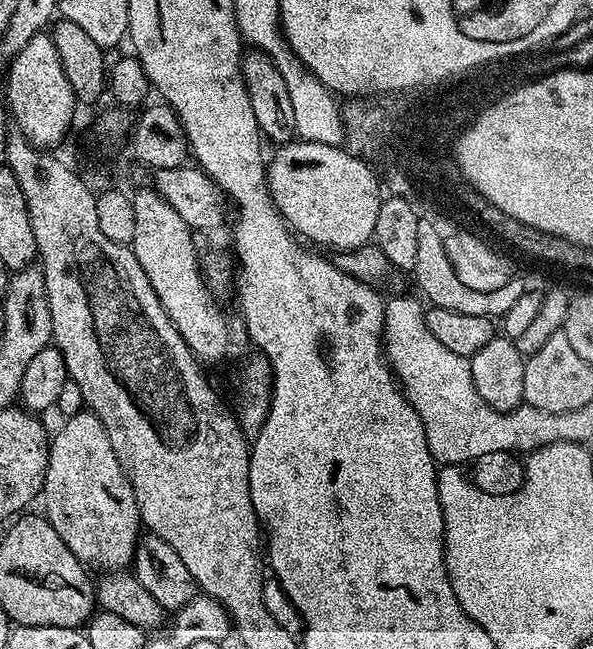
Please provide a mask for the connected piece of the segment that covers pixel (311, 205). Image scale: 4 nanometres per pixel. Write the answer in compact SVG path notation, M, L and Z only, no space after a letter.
M297 139L291 144L285 144L275 149L276 153L270 156L266 164L266 183L268 185L268 193L272 196L274 206L281 214L284 215L285 220L288 221L288 227L292 229L293 233L304 234L303 239L311 242L313 245L324 248L336 248L335 250L343 250L346 252L353 252L356 248L363 248L372 240L374 234L374 222L378 222L378 210L380 209L380 202L382 199L382 184L378 179L376 172L373 171L371 165L365 160L361 160L358 156L353 156L348 151L347 147L337 146L335 144L319 144L318 142L310 142L309 140Z

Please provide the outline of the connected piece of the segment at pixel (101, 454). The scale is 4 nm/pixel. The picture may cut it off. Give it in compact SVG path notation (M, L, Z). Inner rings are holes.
M82 410L69 416L63 423L64 425L54 432L48 445L48 465L42 493L43 515L50 522L50 526L58 530L58 538L62 538L66 546L70 546L81 564L97 564L98 567L104 568L100 570L127 569L133 563L136 545L142 535L140 511L128 476L114 454L114 446L110 446L110 438L102 422L90 410Z

